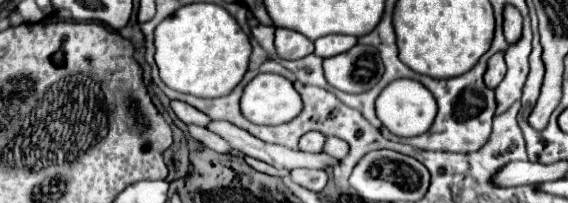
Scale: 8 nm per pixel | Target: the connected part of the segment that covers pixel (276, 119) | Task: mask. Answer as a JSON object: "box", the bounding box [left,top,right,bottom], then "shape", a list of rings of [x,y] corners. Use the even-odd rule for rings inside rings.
{"box":[240,74,302,126],"shape":[[[258,74],[244,88],[240,110],[252,124],[276,126],[296,118],[302,110],[300,94],[280,74]]]}

